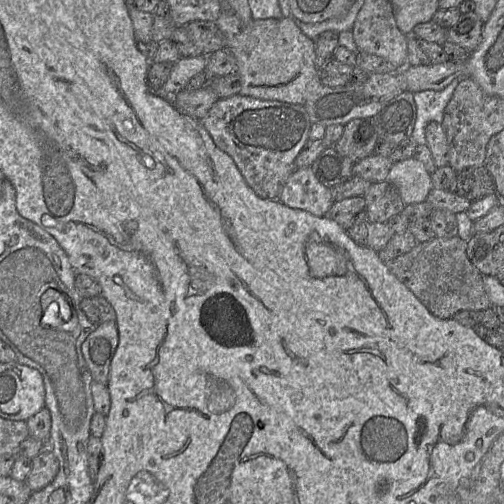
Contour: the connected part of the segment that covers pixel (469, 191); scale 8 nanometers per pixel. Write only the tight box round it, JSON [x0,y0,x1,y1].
[454,166,495,202]

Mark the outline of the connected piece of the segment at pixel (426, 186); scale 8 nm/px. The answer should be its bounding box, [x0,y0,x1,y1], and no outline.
[387,157,433,205]

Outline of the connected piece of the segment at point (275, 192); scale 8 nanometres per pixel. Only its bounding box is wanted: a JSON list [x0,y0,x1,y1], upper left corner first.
[201,94,312,199]

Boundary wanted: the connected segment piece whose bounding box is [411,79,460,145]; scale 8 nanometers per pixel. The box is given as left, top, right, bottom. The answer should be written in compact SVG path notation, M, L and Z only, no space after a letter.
M454 79L441 91L424 90L413 93L416 121L411 138L417 145L426 144L425 128L429 122L442 123L444 110L460 79Z

